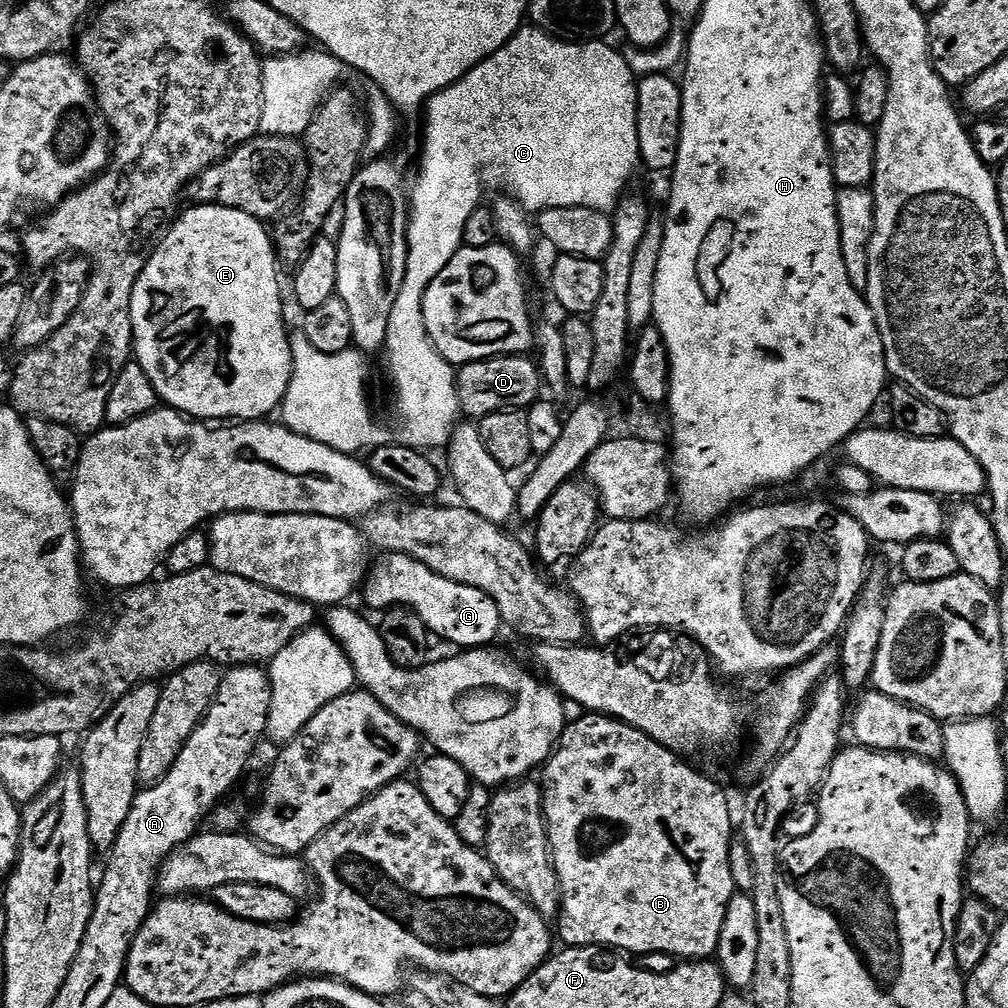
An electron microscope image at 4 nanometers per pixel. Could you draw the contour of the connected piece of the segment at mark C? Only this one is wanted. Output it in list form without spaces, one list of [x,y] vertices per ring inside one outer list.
[[[524,26],[521,27],[520,31],[512,35],[506,42],[506,46],[502,46],[494,54],[490,54],[490,58],[486,58],[478,66],[474,66],[467,72],[466,75],[458,82],[454,82],[450,86],[446,86],[438,94],[434,94],[428,99],[426,107],[423,109],[422,117],[424,116],[424,153],[420,156],[420,169],[416,172],[416,181],[411,181],[410,184],[410,207],[408,210],[408,261],[406,262],[406,274],[402,278],[402,286],[398,290],[396,295],[396,301],[394,302],[394,310],[390,314],[390,322],[388,323],[388,333],[386,334],[386,340],[382,349],[383,355],[388,355],[388,372],[392,375],[392,388],[396,391],[396,412],[400,415],[400,420],[404,425],[400,428],[399,439],[403,443],[407,444],[409,448],[418,448],[421,450],[432,450],[428,448],[440,448],[443,449],[448,443],[448,439],[452,436],[452,429],[456,427],[458,423],[458,417],[461,415],[460,403],[456,397],[456,372],[454,371],[453,365],[449,364],[444,359],[444,355],[439,352],[435,346],[432,345],[432,340],[428,336],[426,330],[426,322],[424,321],[424,295],[426,290],[430,286],[430,282],[434,282],[434,278],[438,278],[438,274],[442,274],[442,270],[446,270],[446,262],[450,262],[450,258],[454,258],[454,254],[460,247],[462,247],[464,239],[462,238],[462,230],[466,230],[466,218],[470,218],[470,214],[474,214],[476,208],[481,207],[482,201],[480,200],[484,196],[484,188],[497,188],[500,194],[507,194],[511,199],[515,200],[521,208],[527,210],[532,214],[539,214],[550,210],[551,208],[561,208],[562,206],[586,206],[590,210],[598,210],[599,212],[611,213],[612,209],[616,207],[616,203],[620,200],[621,196],[625,195],[628,183],[632,180],[632,175],[636,171],[641,171],[642,165],[640,163],[640,151],[638,150],[638,126],[636,125],[636,85],[638,83],[638,77],[635,72],[630,70],[630,66],[626,62],[623,51],[618,47],[611,48],[610,45],[604,44],[603,39],[590,40],[587,42],[569,42],[567,40],[561,40],[557,37],[550,35],[548,32],[543,32],[541,28],[535,26]]]

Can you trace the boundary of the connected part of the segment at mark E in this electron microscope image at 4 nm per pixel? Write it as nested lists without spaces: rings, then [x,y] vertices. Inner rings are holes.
[[[202,204],[199,206],[189,207],[189,212],[177,222],[176,225],[169,227],[163,233],[160,245],[155,245],[151,258],[146,262],[146,266],[142,270],[142,274],[138,278],[138,282],[134,286],[134,294],[132,295],[132,346],[134,349],[135,363],[142,366],[142,370],[146,370],[146,378],[150,378],[150,382],[154,386],[157,397],[167,407],[176,409],[177,412],[189,417],[195,418],[201,422],[260,422],[268,416],[272,411],[279,409],[284,402],[284,395],[290,386],[290,378],[292,377],[292,341],[290,339],[289,329],[284,329],[284,304],[280,301],[280,276],[276,273],[278,269],[278,257],[276,249],[273,245],[272,238],[267,228],[261,221],[254,219],[250,214],[242,214],[242,210],[234,210],[233,208],[223,208],[217,204]]]

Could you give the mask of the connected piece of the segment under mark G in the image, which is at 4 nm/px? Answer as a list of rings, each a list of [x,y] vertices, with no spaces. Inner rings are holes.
[[[386,552],[378,558],[371,563],[360,592],[368,607],[378,612],[395,607],[412,609],[431,635],[446,638],[462,650],[489,647],[496,642],[502,621],[494,600],[484,591],[442,578],[409,555]]]

